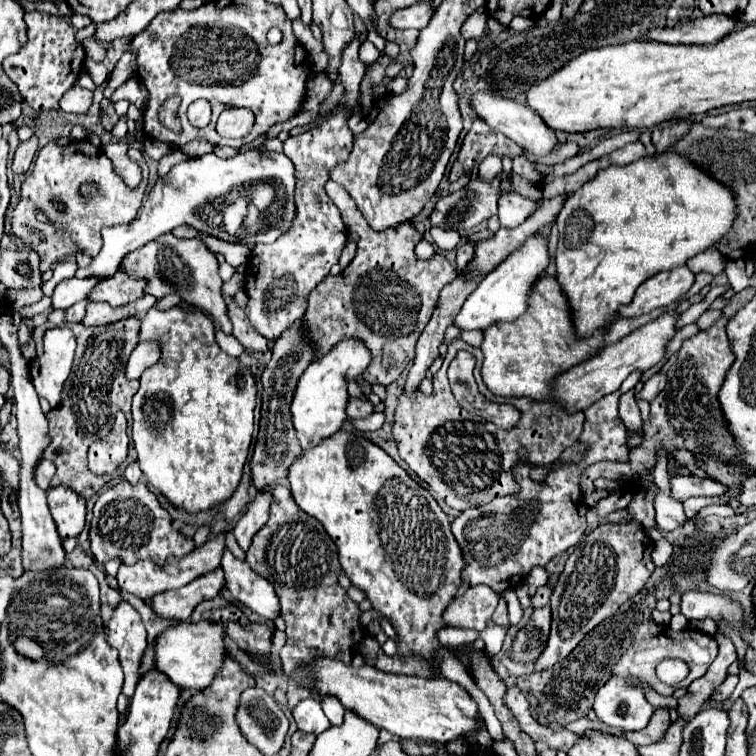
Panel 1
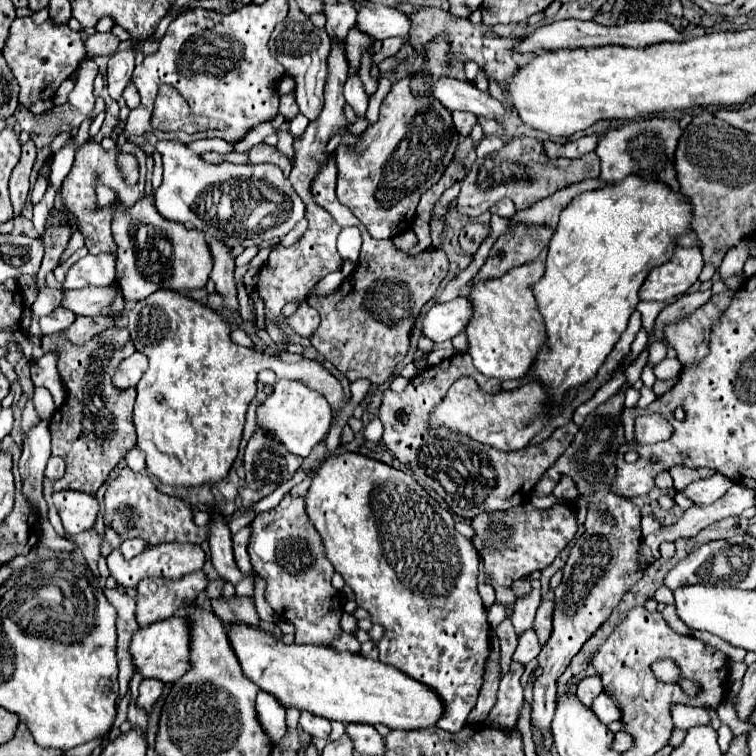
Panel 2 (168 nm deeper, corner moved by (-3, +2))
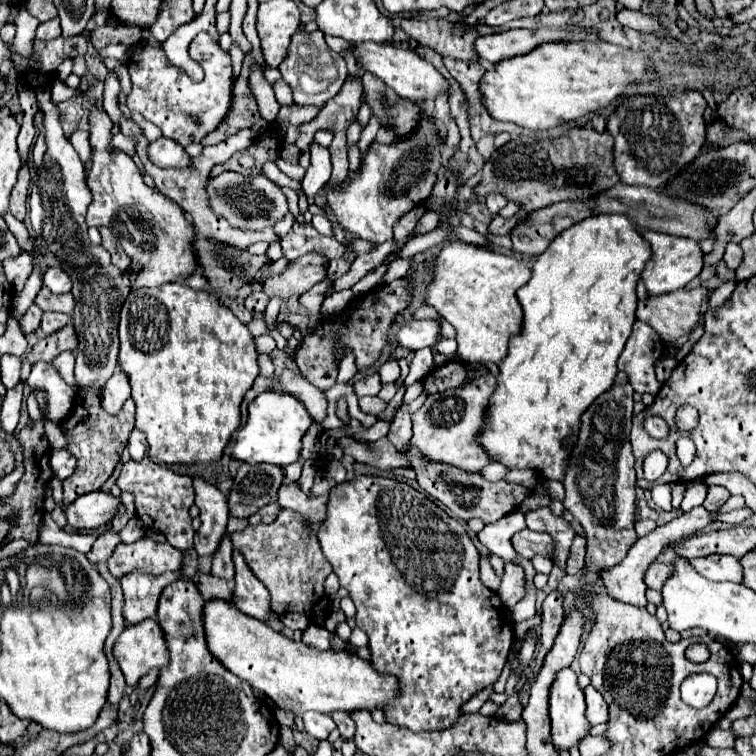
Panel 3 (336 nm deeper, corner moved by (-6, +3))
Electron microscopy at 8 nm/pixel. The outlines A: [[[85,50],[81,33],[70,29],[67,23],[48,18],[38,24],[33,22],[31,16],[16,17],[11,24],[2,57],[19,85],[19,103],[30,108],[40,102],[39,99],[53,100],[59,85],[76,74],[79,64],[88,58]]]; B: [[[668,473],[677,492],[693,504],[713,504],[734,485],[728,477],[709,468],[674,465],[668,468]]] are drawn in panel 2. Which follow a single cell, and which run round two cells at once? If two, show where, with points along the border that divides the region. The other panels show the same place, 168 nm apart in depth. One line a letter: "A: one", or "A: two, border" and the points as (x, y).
A: one
B: two, border (716, 472), (706, 478), (692, 480), (678, 490)

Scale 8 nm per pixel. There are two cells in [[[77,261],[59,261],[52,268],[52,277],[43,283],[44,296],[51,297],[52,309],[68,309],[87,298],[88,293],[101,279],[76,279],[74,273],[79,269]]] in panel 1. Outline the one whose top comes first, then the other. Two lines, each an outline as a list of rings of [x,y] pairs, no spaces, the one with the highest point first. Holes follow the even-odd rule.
[[[59,261],[52,268],[52,277],[48,282],[43,283],[41,288],[42,292],[44,292],[44,296],[51,297],[58,283],[65,281],[66,279],[73,279],[74,273],[79,269],[76,264],[77,261]]]
[[[76,277],[58,283],[51,296],[52,309],[68,309],[85,300],[91,289],[98,283],[101,283],[101,279],[76,279]]]

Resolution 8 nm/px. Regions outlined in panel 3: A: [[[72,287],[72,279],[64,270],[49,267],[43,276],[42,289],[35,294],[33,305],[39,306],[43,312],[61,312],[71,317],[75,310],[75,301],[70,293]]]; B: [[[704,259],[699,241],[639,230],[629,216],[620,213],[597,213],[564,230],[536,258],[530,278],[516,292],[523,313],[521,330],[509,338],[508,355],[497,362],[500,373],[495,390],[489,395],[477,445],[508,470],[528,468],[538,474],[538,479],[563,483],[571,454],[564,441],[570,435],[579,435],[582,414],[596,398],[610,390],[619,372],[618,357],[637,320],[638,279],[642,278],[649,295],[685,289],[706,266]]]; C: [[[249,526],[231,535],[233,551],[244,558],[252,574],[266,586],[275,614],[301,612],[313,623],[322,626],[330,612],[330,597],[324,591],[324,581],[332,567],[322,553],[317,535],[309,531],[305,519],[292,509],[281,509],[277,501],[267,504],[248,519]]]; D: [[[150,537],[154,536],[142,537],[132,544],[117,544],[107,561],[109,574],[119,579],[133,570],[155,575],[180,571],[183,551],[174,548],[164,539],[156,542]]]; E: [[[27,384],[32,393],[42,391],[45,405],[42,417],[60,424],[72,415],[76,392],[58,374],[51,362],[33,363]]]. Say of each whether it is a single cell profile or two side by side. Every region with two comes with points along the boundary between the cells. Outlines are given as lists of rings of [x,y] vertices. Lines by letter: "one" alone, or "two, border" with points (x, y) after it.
A: two, border (43, 287), (47, 287), (54, 293), (69, 293)
B: two, border (640, 230), (638, 232), (650, 250), (649, 258), (640, 272), (641, 277)
C: two, border (281, 509), (269, 523), (249, 524)
D: one
E: one

